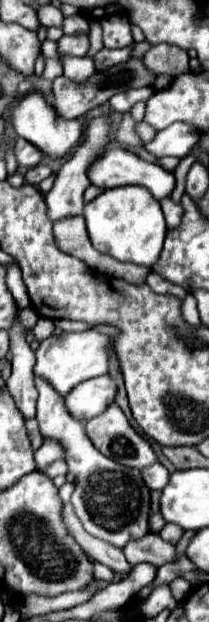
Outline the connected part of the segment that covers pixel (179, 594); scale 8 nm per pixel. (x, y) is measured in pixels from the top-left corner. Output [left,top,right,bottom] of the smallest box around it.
[169,578,191,601]

